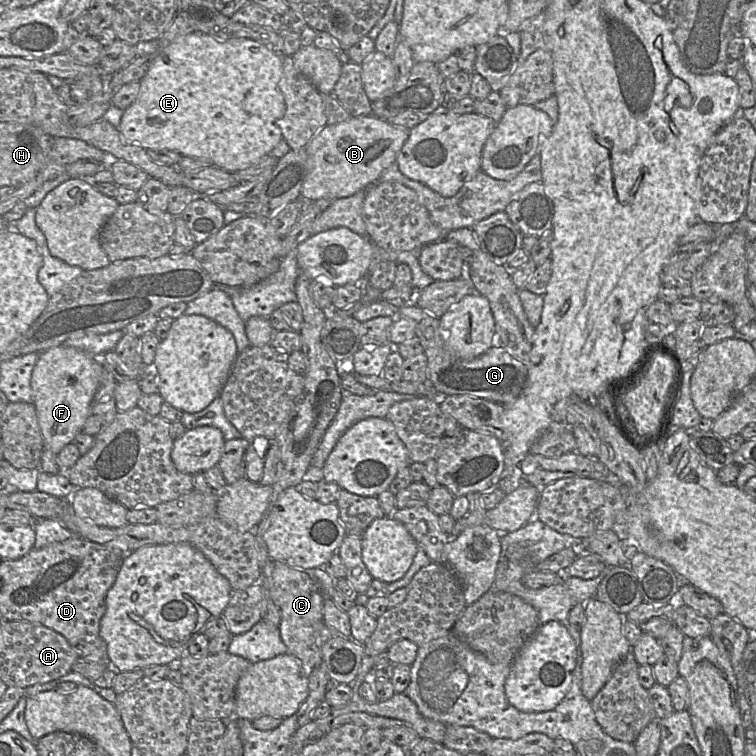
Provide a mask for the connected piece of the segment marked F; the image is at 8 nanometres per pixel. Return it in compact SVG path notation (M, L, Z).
M60 345L39 354L32 370L31 389L44 448L57 455L82 432L100 378L101 358L98 360L75 347Z

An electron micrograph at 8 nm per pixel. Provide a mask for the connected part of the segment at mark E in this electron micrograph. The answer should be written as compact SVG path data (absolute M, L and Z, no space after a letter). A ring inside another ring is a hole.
M193 31L161 47L160 40L140 42L135 45L137 56L150 56L151 63L148 71L140 82L140 91L134 102L124 110L120 125L116 128L122 138L143 149L171 150L182 156L198 158L210 162L213 166L234 173L256 164L263 156L269 155L283 138L278 121L284 116L286 105L279 83L283 73L283 57L270 51L258 41L246 38L217 40L214 37L198 31Z

